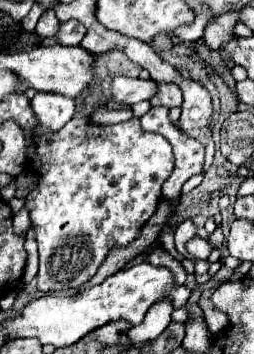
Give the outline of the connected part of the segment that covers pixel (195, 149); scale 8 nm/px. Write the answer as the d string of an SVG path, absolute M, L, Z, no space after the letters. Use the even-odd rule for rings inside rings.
M149 118L149 126L153 126L153 132L163 134L167 142L173 146L175 154L175 170L169 176L169 180L162 186L162 196L166 199L174 199L181 194L181 186L195 174L203 172L203 152L199 140L189 138L185 132L175 128L171 122L163 124Z

